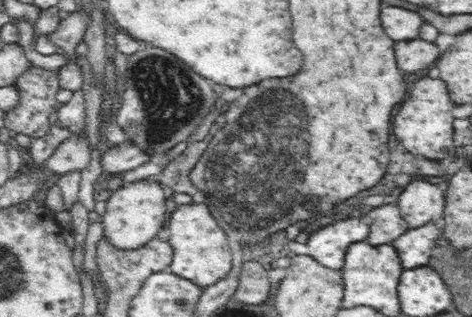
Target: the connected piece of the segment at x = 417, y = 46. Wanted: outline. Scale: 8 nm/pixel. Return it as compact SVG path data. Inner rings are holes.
M410 40L408 44L396 44L396 62L402 72L418 72L422 68L428 68L434 60L438 60L438 46L428 44L424 40Z

